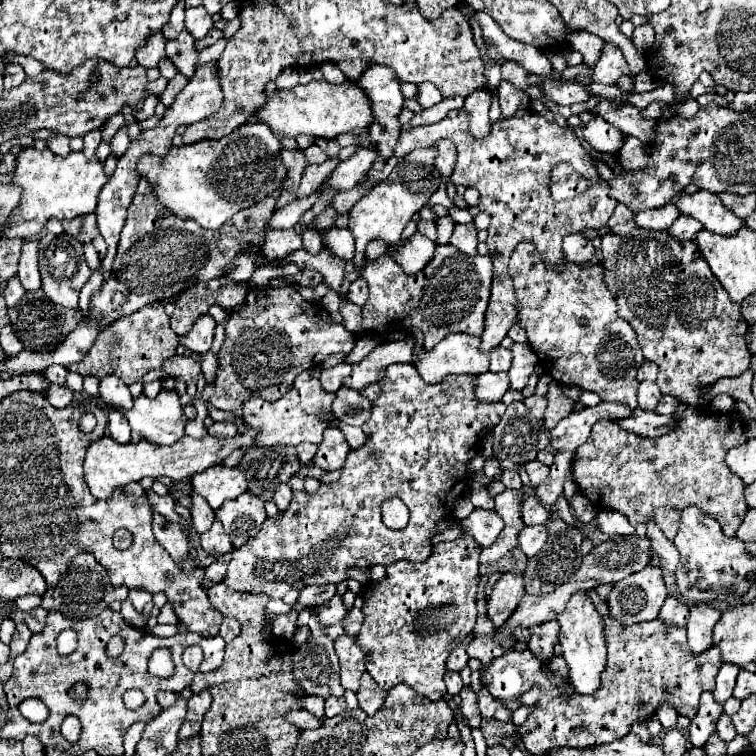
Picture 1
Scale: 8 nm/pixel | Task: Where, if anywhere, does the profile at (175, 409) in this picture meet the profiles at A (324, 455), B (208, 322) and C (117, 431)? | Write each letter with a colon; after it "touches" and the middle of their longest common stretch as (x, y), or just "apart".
A: apart
B: apart
C: touches (124, 416)

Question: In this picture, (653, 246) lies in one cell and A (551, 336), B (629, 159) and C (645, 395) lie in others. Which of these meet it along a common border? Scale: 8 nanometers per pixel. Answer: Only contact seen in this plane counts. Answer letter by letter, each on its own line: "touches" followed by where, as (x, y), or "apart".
A: touches (619, 313)
B: apart
C: touches (659, 387)

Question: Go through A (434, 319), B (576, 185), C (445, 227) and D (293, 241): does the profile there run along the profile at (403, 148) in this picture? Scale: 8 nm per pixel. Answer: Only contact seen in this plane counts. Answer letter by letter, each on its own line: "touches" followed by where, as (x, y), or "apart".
A: touches (492, 265)
B: touches (576, 172)
C: apart
D: apart

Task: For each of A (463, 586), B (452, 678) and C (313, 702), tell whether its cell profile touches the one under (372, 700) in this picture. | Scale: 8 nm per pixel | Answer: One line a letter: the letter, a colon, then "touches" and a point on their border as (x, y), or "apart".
A: touches (375, 681)
B: apart
C: apart

